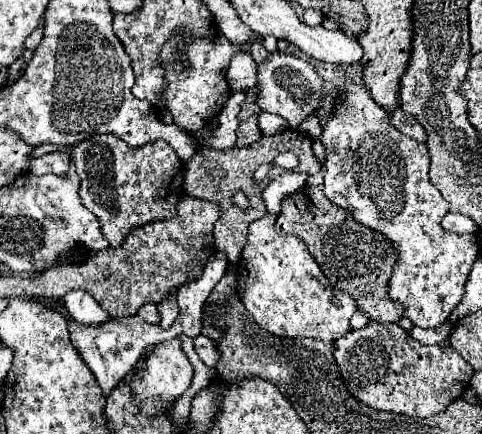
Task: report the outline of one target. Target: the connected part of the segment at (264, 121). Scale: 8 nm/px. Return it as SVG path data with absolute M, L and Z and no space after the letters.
M261 112L259 114L259 128L263 134L275 134L287 128L287 122L277 116L277 114L269 114L269 112Z

